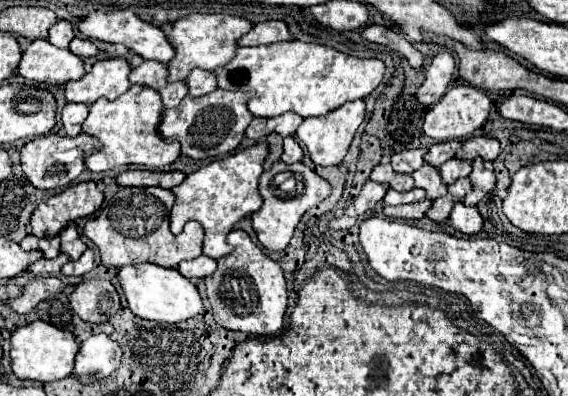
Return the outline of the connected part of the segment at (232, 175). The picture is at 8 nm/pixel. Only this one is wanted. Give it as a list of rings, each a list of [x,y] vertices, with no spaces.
[[[259,141],[251,145],[249,149],[237,151],[233,155],[227,155],[227,159],[211,161],[209,165],[201,167],[199,171],[187,175],[187,179],[171,189],[175,193],[175,205],[171,211],[171,233],[179,233],[185,221],[195,219],[205,229],[205,241],[203,241],[203,253],[207,257],[219,259],[231,253],[231,245],[227,245],[225,237],[235,227],[237,221],[241,221],[245,215],[251,215],[263,205],[263,199],[257,191],[259,175],[263,173],[263,161],[269,155],[269,145],[265,141]]]

